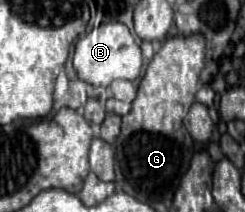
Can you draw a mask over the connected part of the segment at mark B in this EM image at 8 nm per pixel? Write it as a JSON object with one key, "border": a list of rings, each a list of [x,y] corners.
{"border":[[[104,23],[78,39],[74,51],[74,69],[78,77],[90,85],[110,85],[114,79],[134,81],[142,69],[140,45],[124,23]]]}

